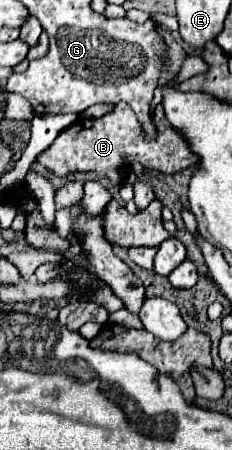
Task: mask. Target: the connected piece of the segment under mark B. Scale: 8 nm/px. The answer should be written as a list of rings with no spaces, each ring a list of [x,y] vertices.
[[[120,101],[120,103],[116,103],[114,111],[106,113],[98,119],[86,119],[86,121],[72,123],[68,129],[64,129],[54,139],[54,143],[48,149],[44,149],[36,157],[36,163],[46,167],[56,177],[66,177],[76,171],[98,173],[98,175],[106,177],[108,181],[112,181],[112,185],[122,185],[122,181],[124,181],[122,173],[130,167],[130,163],[140,163],[142,167],[156,169],[166,175],[174,175],[174,173],[198,163],[198,157],[196,157],[196,153],[190,151],[190,145],[184,139],[184,135],[174,131],[169,125],[161,104],[158,105],[158,112],[154,115],[154,123],[159,129],[158,139],[146,143],[142,139],[140,123],[138,123],[134,111]]]

